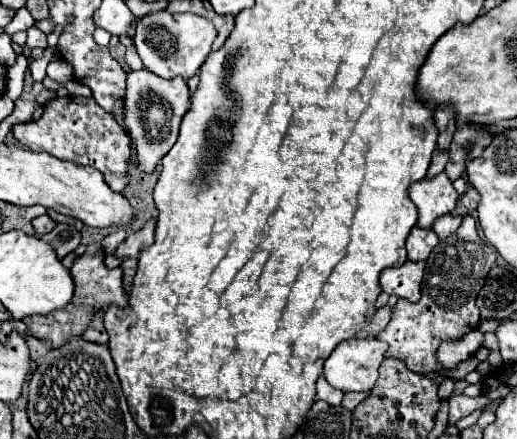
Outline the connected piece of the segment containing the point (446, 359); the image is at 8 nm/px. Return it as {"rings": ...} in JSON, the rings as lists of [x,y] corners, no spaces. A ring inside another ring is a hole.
{"rings":[[[479,329],[469,331],[467,335],[463,335],[463,339],[455,339],[451,343],[443,343],[443,347],[439,347],[437,357],[439,357],[439,365],[443,369],[455,369],[457,363],[473,357],[473,353],[483,345],[483,333]]]}

